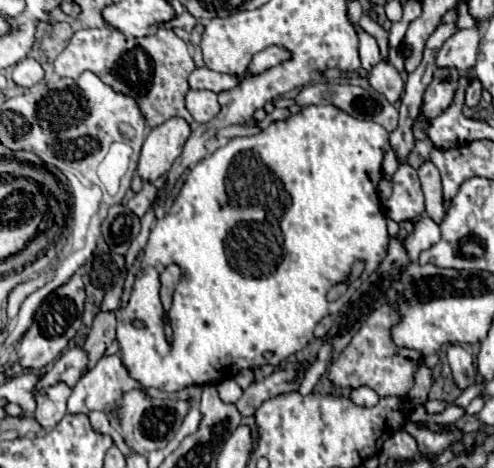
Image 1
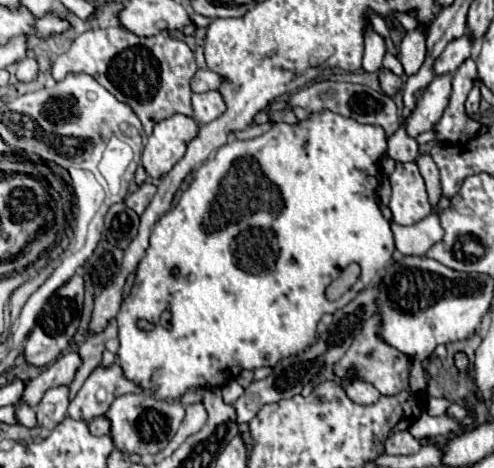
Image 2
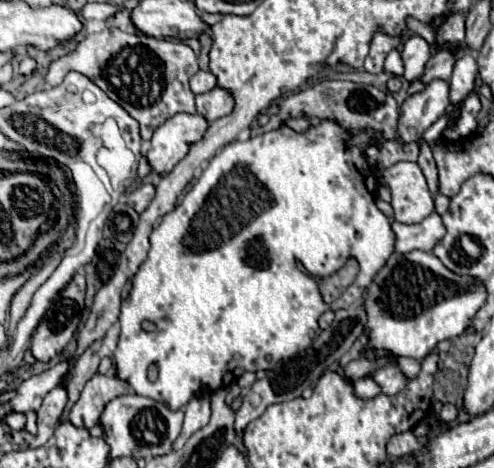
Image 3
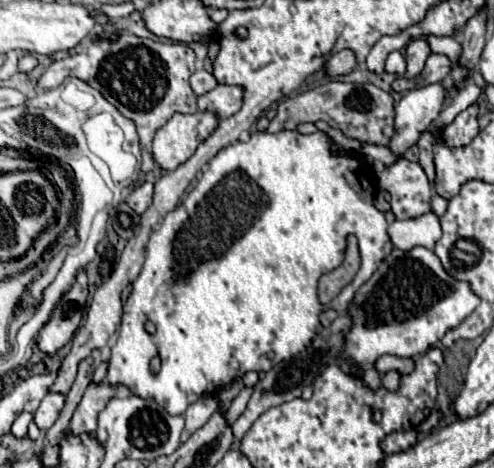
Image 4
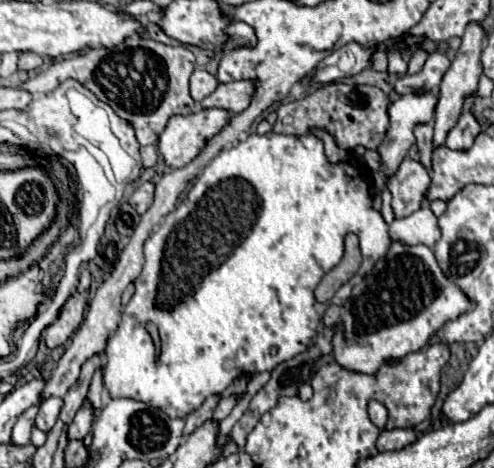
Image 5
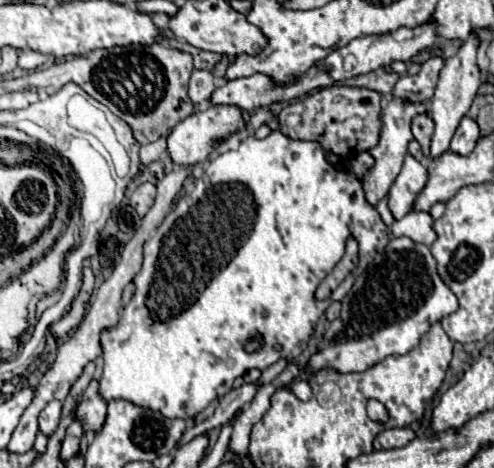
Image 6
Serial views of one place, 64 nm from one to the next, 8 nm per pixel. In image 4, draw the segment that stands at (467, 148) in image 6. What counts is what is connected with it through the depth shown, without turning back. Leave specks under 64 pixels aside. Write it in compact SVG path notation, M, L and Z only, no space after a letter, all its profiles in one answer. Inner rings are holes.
M470 106L468 110L460 112L452 124L448 124L444 130L442 130L442 142L450 148L454 146L466 146L474 140L474 136L478 134L478 120L476 120L476 114L478 114L478 106Z

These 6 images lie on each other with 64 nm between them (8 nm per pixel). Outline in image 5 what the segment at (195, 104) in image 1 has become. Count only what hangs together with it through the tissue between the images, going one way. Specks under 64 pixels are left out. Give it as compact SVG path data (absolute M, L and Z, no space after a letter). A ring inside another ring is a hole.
M238 80L228 84L218 84L218 88L202 100L204 108L226 108L234 114L244 112L256 92L256 80Z

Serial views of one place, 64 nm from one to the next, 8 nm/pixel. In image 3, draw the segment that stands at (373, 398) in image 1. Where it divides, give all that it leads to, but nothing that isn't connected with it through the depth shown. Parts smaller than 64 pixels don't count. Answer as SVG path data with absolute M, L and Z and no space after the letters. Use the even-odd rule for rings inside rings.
M366 376L364 380L368 380L368 385L359 385L361 389L354 389L354 393L360 398L364 398L364 400L378 396L380 394L380 386L370 376Z

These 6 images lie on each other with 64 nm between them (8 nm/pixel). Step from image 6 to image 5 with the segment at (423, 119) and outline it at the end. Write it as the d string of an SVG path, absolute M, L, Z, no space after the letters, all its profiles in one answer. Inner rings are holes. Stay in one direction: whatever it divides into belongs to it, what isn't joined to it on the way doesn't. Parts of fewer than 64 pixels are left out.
M416 124L414 128L414 136L416 136L416 144L420 150L420 162L430 170L430 158L432 158L432 124Z

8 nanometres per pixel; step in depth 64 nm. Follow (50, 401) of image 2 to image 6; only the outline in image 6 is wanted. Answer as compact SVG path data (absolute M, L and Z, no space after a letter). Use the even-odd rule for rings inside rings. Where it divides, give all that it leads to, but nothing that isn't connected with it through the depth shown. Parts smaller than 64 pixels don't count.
M52 400L42 412L40 412L40 432L46 436L52 436L58 430L60 424L60 412L62 412L62 402L60 400Z

